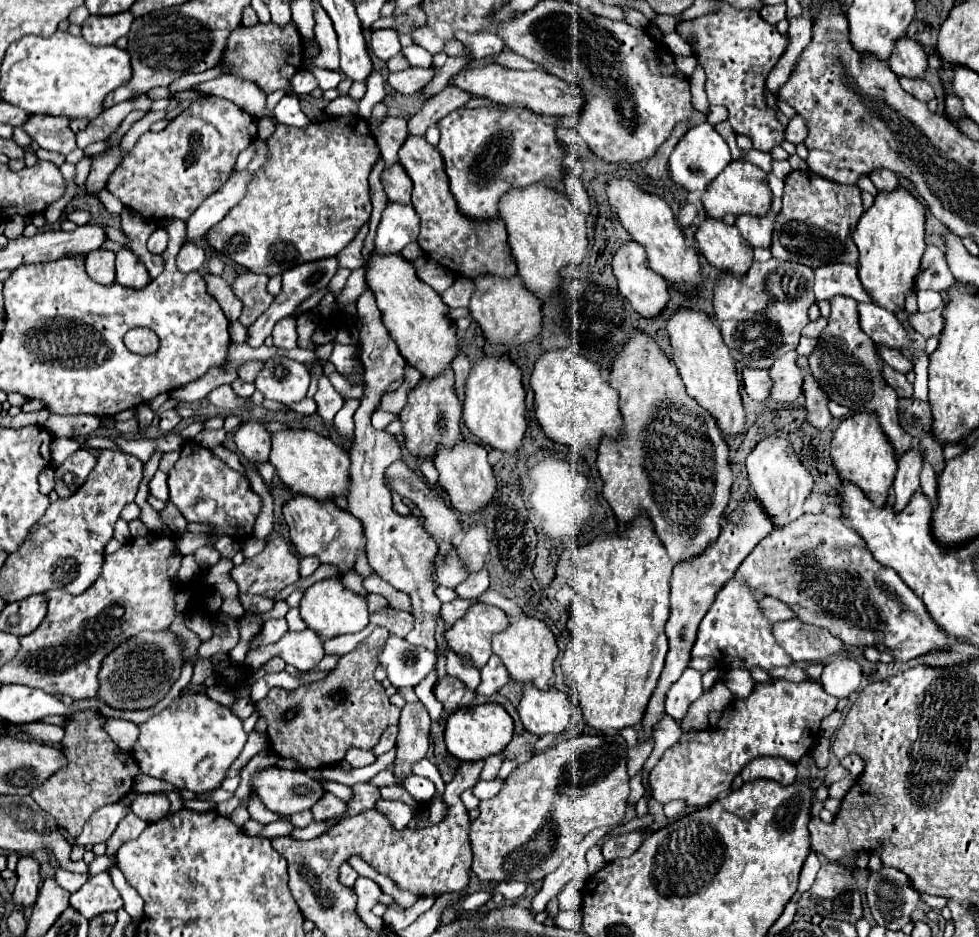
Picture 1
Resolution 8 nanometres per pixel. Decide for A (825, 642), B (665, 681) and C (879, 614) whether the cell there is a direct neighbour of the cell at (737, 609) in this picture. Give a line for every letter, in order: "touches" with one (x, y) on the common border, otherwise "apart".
A: touches (780, 644)
B: touches (705, 612)
C: touches (748, 586)

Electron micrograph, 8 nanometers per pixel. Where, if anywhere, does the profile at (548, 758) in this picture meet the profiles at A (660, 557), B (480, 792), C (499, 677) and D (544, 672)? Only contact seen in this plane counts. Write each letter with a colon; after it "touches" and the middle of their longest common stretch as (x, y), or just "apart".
A: touches (610, 732)
B: touches (493, 795)
C: apart
D: apart

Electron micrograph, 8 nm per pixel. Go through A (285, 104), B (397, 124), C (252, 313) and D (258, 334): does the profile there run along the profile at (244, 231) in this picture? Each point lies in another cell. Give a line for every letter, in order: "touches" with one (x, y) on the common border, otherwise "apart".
A: touches (292, 125)
B: touches (377, 145)
C: touches (256, 272)
D: touches (308, 262)

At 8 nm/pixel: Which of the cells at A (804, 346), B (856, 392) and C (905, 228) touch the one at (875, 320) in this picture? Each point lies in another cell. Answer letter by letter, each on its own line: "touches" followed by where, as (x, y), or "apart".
A: apart
B: touches (860, 326)
C: touches (884, 308)

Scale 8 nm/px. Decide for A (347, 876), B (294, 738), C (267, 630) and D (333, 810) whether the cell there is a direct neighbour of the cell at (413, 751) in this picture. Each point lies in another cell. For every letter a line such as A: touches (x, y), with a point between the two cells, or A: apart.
A: apart
B: touches (399, 717)
C: apart
D: apart

